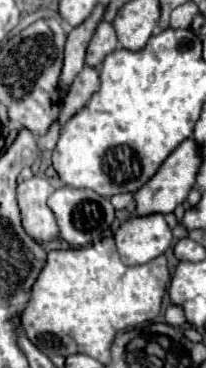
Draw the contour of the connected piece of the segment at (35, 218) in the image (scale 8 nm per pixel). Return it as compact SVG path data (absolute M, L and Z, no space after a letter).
M40 175L22 181L16 191L24 231L36 241L54 241L58 237L56 219L46 205L52 191L50 181Z

